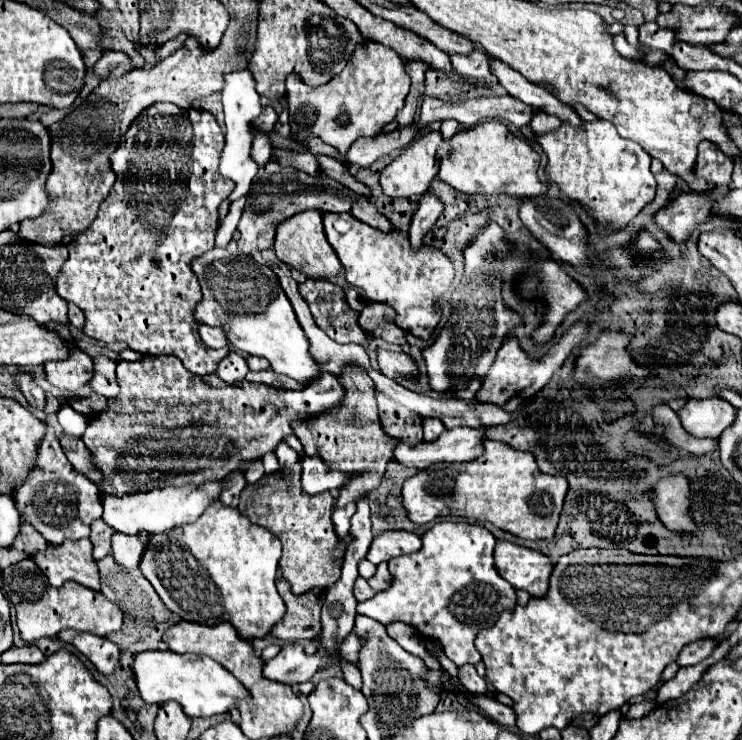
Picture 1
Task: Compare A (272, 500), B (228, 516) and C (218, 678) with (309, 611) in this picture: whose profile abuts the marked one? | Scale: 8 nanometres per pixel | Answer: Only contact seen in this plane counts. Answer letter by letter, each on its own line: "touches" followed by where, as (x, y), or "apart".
A: touches (293, 592)
B: touches (282, 600)
C: apart

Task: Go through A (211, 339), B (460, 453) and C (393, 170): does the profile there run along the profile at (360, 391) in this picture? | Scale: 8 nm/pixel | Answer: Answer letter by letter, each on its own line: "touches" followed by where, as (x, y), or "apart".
A: apart
B: touches (392, 450)
C: apart

